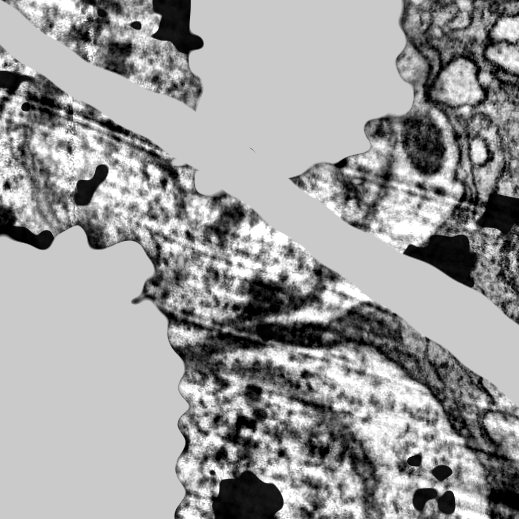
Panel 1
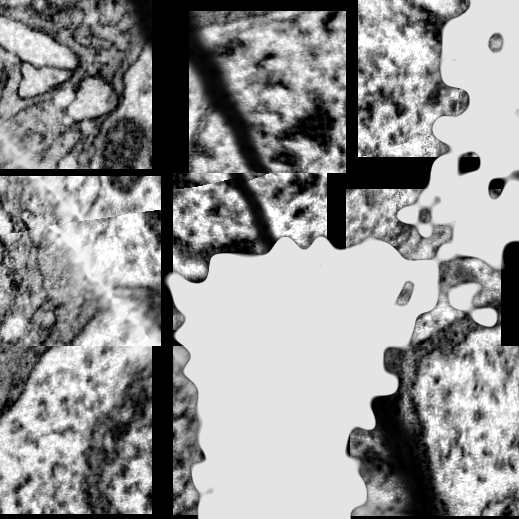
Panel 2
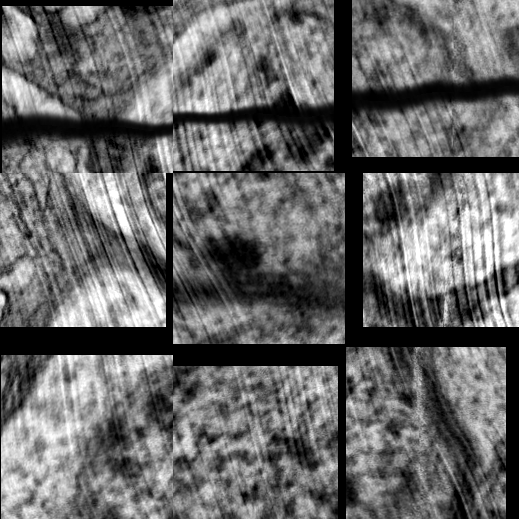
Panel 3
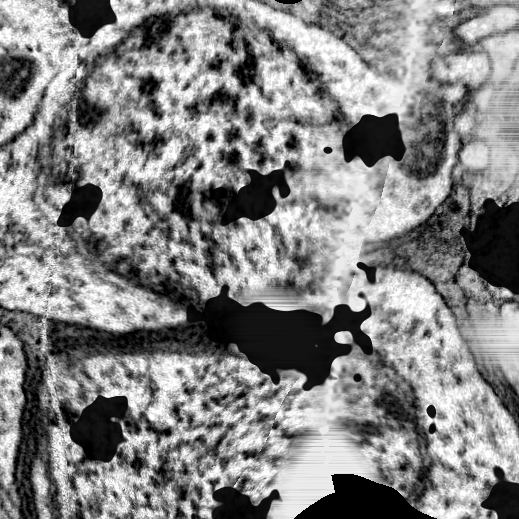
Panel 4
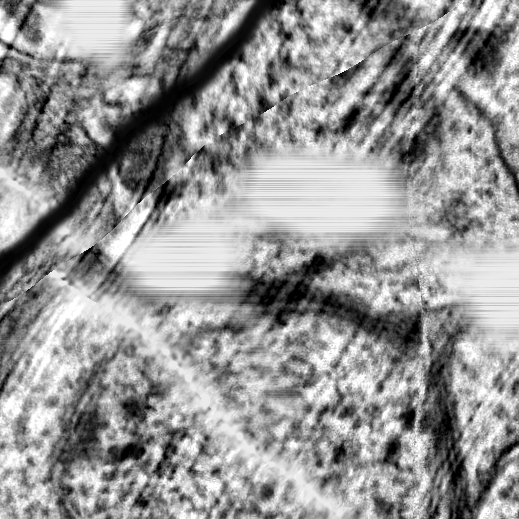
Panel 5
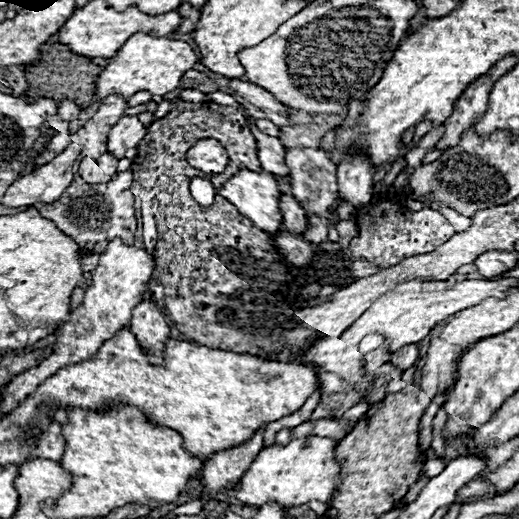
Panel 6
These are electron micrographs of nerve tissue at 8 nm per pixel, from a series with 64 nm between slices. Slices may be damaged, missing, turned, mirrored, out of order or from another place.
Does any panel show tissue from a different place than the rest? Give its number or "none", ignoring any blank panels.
6

